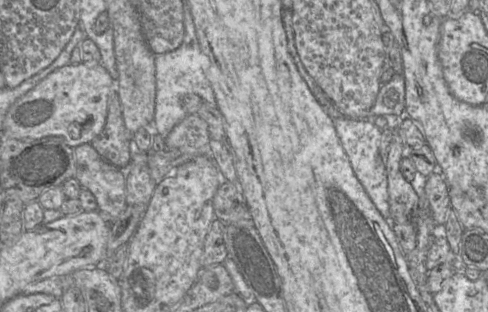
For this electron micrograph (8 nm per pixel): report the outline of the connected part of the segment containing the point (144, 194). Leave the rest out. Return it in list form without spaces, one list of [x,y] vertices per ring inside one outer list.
[[[135,151],[126,169],[126,202],[128,205],[148,205],[157,183],[148,166],[147,152]]]

